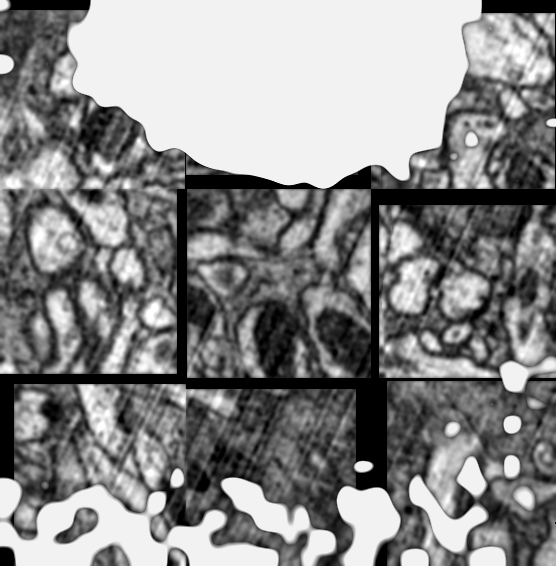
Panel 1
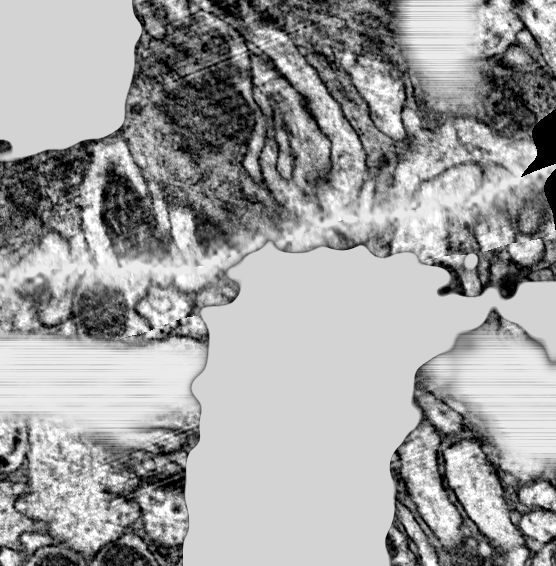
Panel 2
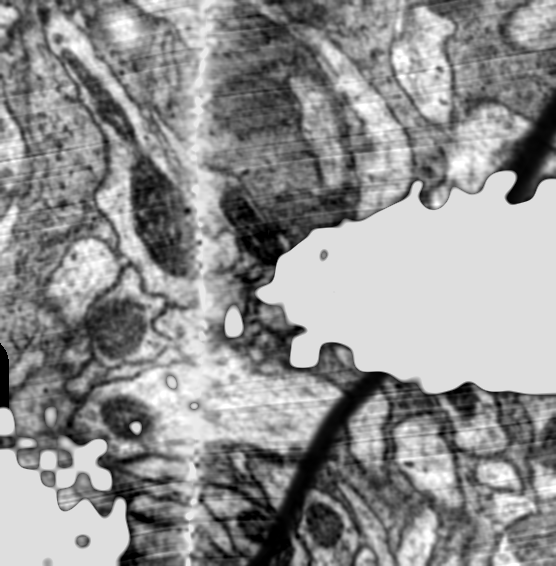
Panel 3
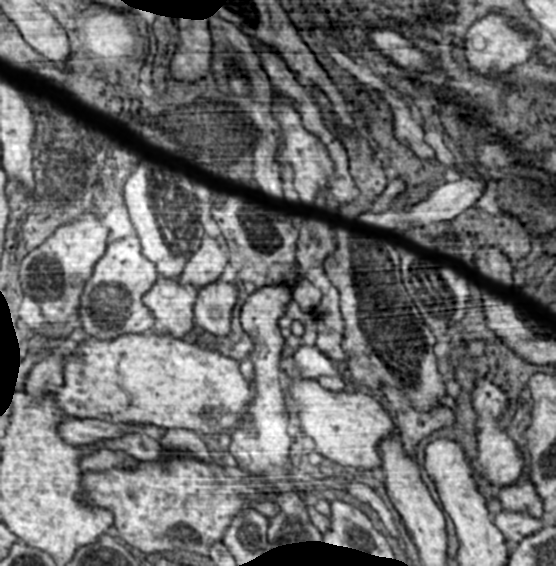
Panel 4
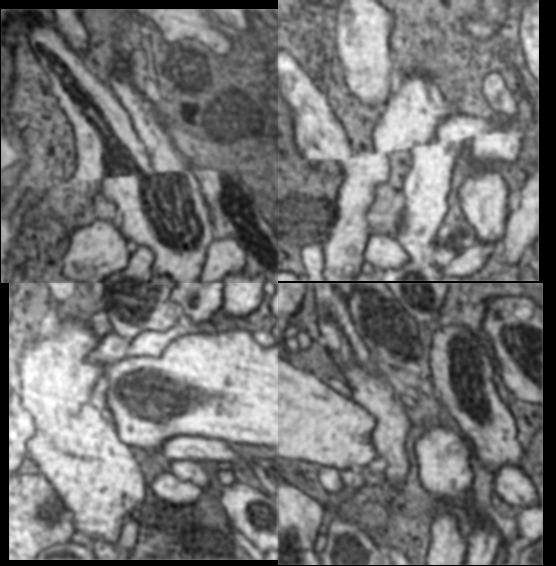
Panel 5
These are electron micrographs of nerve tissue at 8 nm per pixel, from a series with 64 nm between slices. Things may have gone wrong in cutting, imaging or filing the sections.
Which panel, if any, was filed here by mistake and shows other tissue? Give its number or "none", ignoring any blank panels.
none

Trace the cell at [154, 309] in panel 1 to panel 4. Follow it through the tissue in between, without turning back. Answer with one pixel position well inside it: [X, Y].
[516, 527]

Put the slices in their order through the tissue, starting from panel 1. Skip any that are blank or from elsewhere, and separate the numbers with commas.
1, 5, 3, 2, 4

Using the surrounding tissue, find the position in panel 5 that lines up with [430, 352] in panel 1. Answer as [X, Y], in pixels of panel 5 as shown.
[263, 347]

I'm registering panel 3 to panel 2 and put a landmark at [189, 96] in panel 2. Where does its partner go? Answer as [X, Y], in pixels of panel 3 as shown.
[221, 83]

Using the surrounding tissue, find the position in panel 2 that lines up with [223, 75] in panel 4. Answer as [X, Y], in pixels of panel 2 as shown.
[205, 61]

